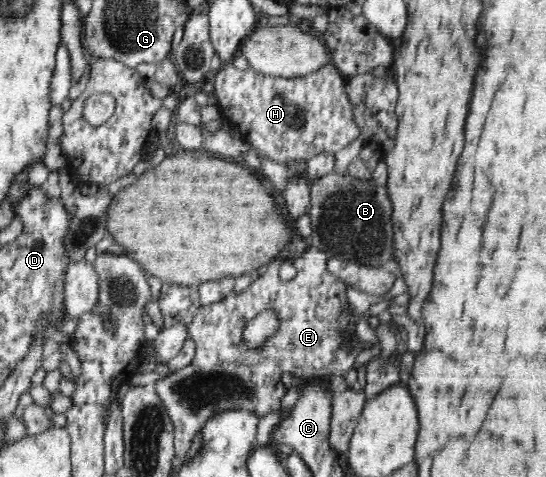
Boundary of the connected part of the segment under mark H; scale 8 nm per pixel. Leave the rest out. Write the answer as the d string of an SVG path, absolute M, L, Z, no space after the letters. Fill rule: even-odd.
M231 63L223 65L219 71L210 76L215 86L217 106L221 117L241 133L241 140L249 143L259 158L267 157L278 163L286 164L293 159L309 160L319 153L339 152L351 144L361 132L355 125L355 117L347 92L344 91L344 78L338 69L330 63L313 75L291 79L266 76L264 73L247 70L237 70Z

